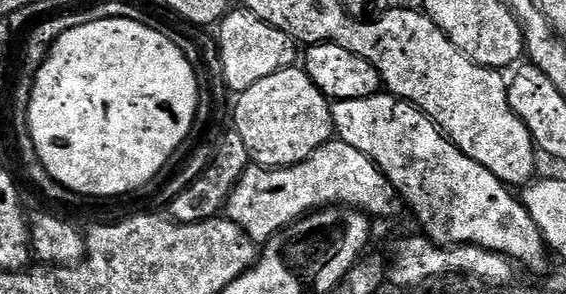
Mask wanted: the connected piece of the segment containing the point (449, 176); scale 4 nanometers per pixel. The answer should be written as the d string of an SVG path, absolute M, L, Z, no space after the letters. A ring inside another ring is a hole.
M379 92L360 100L335 101L330 107L330 115L337 141L352 144L356 152L364 152L364 156L368 156L368 160L380 168L382 175L398 191L399 199L405 205L406 202L410 205L415 220L422 225L421 233L434 245L447 248L479 246L495 254L503 254L515 263L523 262L534 270L545 268L548 255L546 241L521 201L515 195L514 198L510 195L513 194L511 187L492 176L488 168L476 164L476 160L464 156L464 152L450 143L450 139L443 135L427 114L389 92Z

